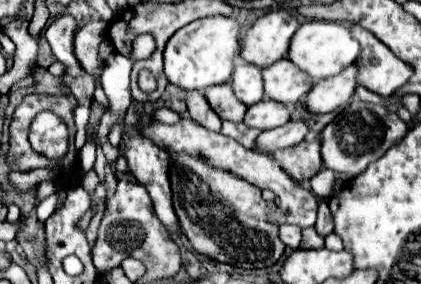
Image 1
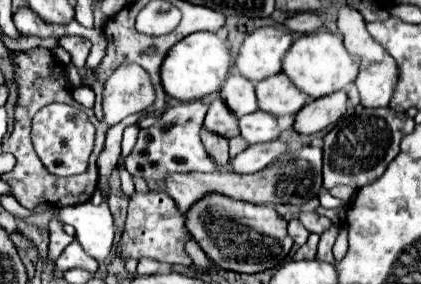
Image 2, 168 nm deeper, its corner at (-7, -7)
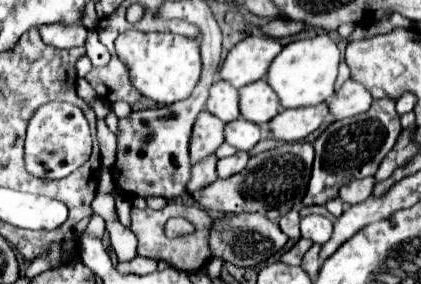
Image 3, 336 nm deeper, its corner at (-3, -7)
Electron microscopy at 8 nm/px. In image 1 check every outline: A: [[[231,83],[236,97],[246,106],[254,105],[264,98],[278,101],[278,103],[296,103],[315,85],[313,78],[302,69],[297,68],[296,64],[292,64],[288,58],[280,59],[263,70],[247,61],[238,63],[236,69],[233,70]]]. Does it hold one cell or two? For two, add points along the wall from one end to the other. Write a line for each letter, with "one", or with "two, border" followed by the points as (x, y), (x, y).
A: two, border (262, 70), (261, 76), (265, 97)

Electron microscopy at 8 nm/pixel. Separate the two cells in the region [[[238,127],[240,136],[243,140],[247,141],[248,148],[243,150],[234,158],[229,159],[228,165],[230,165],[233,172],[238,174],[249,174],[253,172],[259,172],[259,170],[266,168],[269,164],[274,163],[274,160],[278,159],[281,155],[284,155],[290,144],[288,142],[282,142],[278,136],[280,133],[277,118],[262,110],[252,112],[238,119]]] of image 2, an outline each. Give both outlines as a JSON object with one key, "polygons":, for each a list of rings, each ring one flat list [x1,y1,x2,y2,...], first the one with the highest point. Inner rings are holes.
{"polygons":[[[262,110,252,112,238,119,240,136,247,145,271,142,278,139,280,130,277,118]],[[279,138,271,142,250,144,246,150,234,158,230,158,228,165,233,172,238,174,259,172,259,170,274,163,278,157,284,155,289,146,288,142,282,142]]]}

